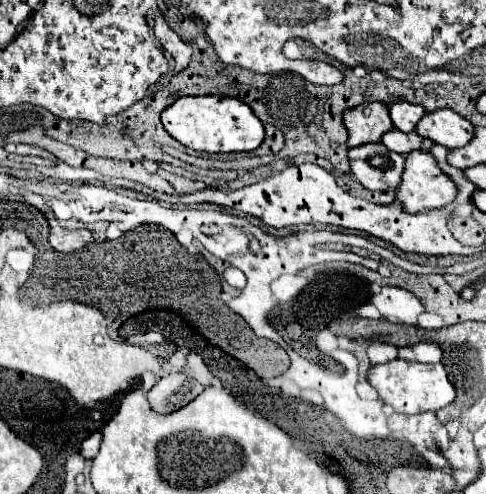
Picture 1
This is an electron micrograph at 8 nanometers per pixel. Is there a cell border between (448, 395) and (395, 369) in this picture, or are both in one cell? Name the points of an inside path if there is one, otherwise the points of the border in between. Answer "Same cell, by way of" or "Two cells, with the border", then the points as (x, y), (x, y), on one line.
Same cell, by way of (422, 385)

